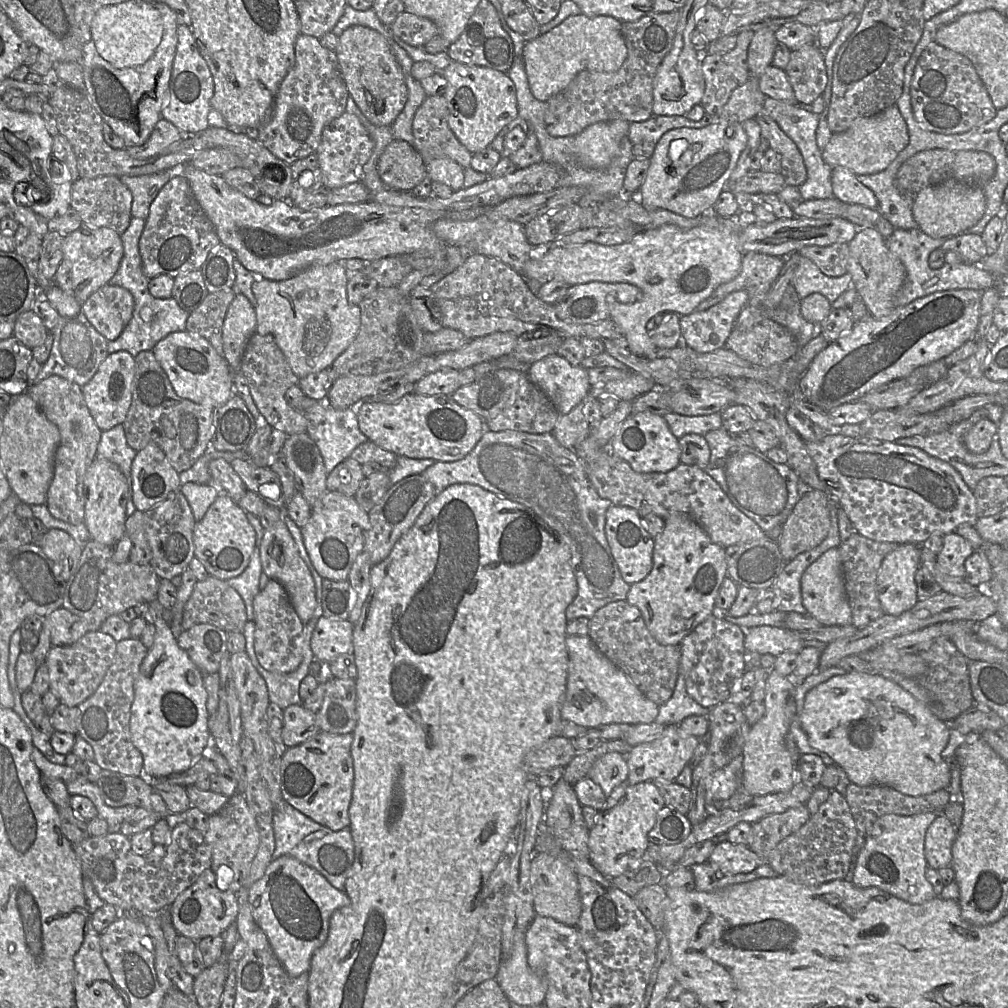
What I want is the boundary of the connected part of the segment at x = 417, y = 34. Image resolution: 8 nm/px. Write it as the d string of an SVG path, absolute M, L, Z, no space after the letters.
M407 11L399 14L390 28L395 37L415 47L423 47L439 35L438 27L433 21Z

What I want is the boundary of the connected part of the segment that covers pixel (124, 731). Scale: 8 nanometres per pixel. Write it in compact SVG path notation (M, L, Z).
M140 639L118 641L115 656L101 684L90 697L77 706L77 735L91 745L94 761L100 768L129 776L141 776L143 779L146 779L143 774L143 757L131 741L130 714L134 699L134 681L147 653L148 649Z

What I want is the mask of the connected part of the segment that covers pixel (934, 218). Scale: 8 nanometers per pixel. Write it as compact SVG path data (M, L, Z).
M949 179L917 193L913 200L912 214L922 232L933 238L948 238L974 226L982 218L985 209L986 198L981 186Z

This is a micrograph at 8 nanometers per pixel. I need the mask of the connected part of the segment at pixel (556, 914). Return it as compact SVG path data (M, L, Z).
M565 852L559 856L534 853L530 870L533 907L537 915L552 917L568 926L577 926L582 912L582 902L578 878L568 862L568 855Z

